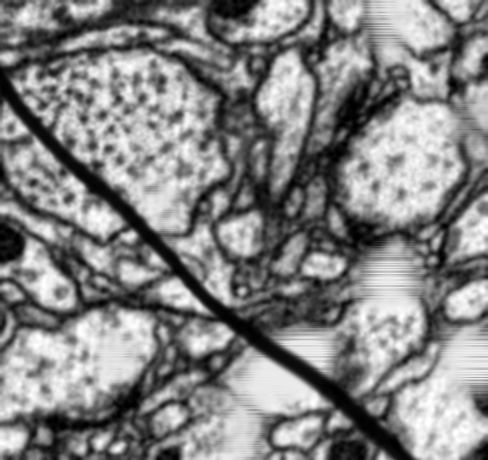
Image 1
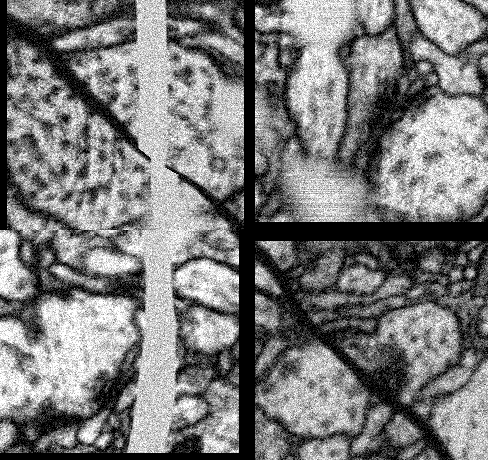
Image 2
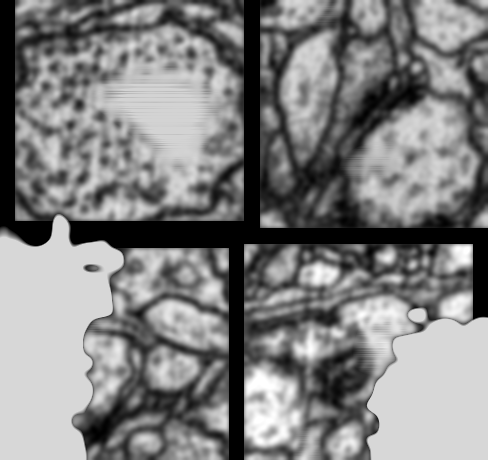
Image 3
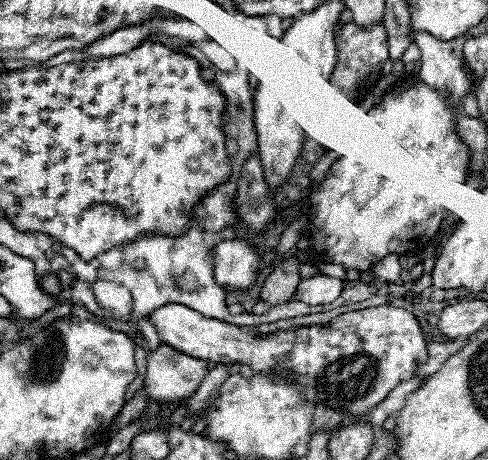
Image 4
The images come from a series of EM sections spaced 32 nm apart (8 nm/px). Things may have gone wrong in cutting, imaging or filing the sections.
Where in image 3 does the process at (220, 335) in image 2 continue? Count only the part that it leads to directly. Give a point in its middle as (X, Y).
(169, 370)

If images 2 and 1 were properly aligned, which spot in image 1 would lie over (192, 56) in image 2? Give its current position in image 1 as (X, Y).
(168, 64)

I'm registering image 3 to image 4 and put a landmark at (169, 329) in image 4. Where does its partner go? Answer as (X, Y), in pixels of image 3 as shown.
(165, 323)

